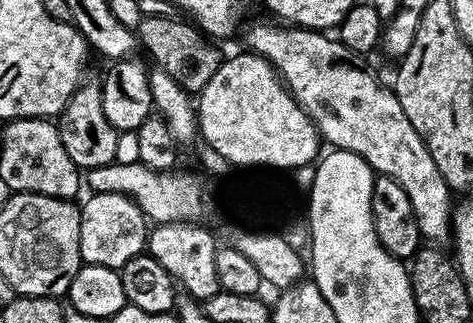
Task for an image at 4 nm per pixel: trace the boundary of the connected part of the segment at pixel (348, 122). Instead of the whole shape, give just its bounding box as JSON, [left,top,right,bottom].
[244,22,455,245]

